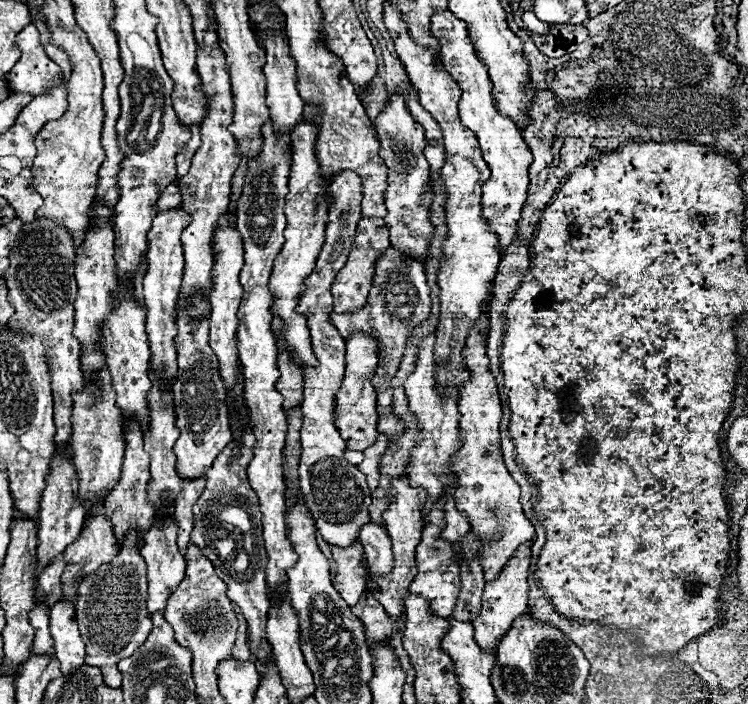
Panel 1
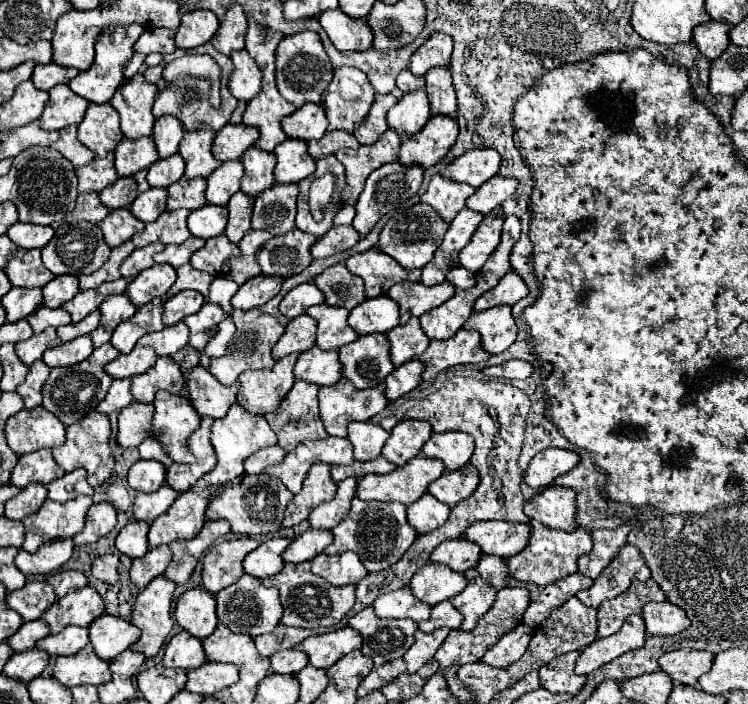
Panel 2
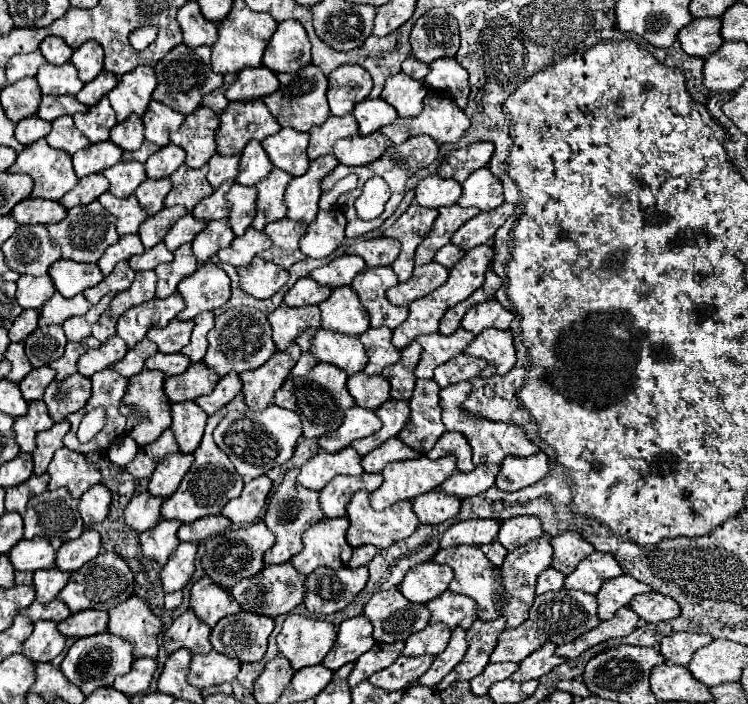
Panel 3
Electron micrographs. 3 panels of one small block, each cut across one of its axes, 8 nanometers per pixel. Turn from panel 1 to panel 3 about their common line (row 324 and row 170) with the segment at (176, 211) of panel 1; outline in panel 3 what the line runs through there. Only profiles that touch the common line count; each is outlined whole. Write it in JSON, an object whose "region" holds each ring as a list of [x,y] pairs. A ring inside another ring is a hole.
{"region":[[[176,144],[162,146],[158,152],[154,152],[146,162],[146,174],[148,178],[164,178],[164,176],[150,176],[150,174],[172,174],[184,164],[184,150]]]}

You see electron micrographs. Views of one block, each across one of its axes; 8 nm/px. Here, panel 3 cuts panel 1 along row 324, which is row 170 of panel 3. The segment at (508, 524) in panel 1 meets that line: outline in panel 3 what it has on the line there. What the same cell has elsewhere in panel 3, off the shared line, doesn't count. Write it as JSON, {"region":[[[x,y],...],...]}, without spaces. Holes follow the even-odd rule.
{"region":[[[474,170],[462,184],[462,196],[458,200],[460,206],[474,206],[478,210],[494,210],[504,204],[502,182],[488,170]]]}

